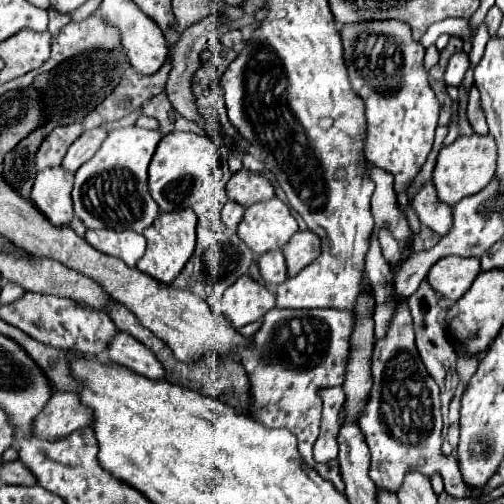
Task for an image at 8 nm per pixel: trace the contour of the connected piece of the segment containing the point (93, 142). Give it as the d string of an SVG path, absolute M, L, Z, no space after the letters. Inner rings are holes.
M97 127L97 129L91 129L91 131L85 131L67 151L61 167L67 171L67 173L75 173L85 161L89 161L93 157L93 153L101 147L103 139L107 137L107 131Z

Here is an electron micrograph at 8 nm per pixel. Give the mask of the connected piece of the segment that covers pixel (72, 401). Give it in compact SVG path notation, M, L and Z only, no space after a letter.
M55 393L35 419L35 435L45 439L65 437L93 423L93 411L81 403L79 393Z

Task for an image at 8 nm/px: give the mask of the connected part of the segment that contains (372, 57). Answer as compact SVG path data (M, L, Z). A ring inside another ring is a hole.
M383 19L383 21L361 21L341 25L343 41L343 59L347 65L349 81L353 91L365 101L367 117L367 135L365 135L365 159L379 169L389 171L395 177L395 191L403 191L413 177L423 167L435 139L439 101L435 99L433 89L427 81L427 71L423 65L425 47L411 37L409 23L401 19Z

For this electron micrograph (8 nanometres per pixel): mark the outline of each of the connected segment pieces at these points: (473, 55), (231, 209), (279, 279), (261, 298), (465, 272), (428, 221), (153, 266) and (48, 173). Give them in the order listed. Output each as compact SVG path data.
M482 23L481 25L479 25L477 30L477 35L473 40L472 50L469 54L470 66L478 65L479 61L483 56L486 44L490 38L491 38L491 35L489 35L489 32L487 31L487 27L485 23Z
M227 201L225 207L223 207L223 211L221 211L221 221L223 221L223 225L229 227L229 231L233 231L235 235L237 235L237 225L239 225L241 219L243 219L243 211L245 211L245 209L243 209L241 205L233 203L233 201Z
M269 251L257 259L261 277L267 285L279 285L287 279L287 265L281 251Z
M249 275L239 277L223 293L221 299L221 313L229 317L235 329L241 329L247 323L263 319L263 315L273 307L275 307L275 295Z
M445 257L431 267L427 279L441 297L457 301L473 285L479 271L481 265L475 257Z
M427 181L417 191L417 195L411 199L409 205L417 213L419 221L423 225L431 227L435 233L445 235L445 231L449 231L449 227L451 227L451 207L447 207L445 203L441 203L437 199L437 191L435 191L431 181Z
M193 209L159 213L159 217L153 221L153 225L149 225L143 231L143 235L147 239L147 251L139 259L137 269L151 275L159 283L171 283L181 273L181 269L185 267L189 257L193 255L193 249L195 249L195 225L197 225L197 215L193 213Z
M61 167L45 169L35 179L31 201L55 227L65 227L73 219L71 187L73 175L65 175Z

